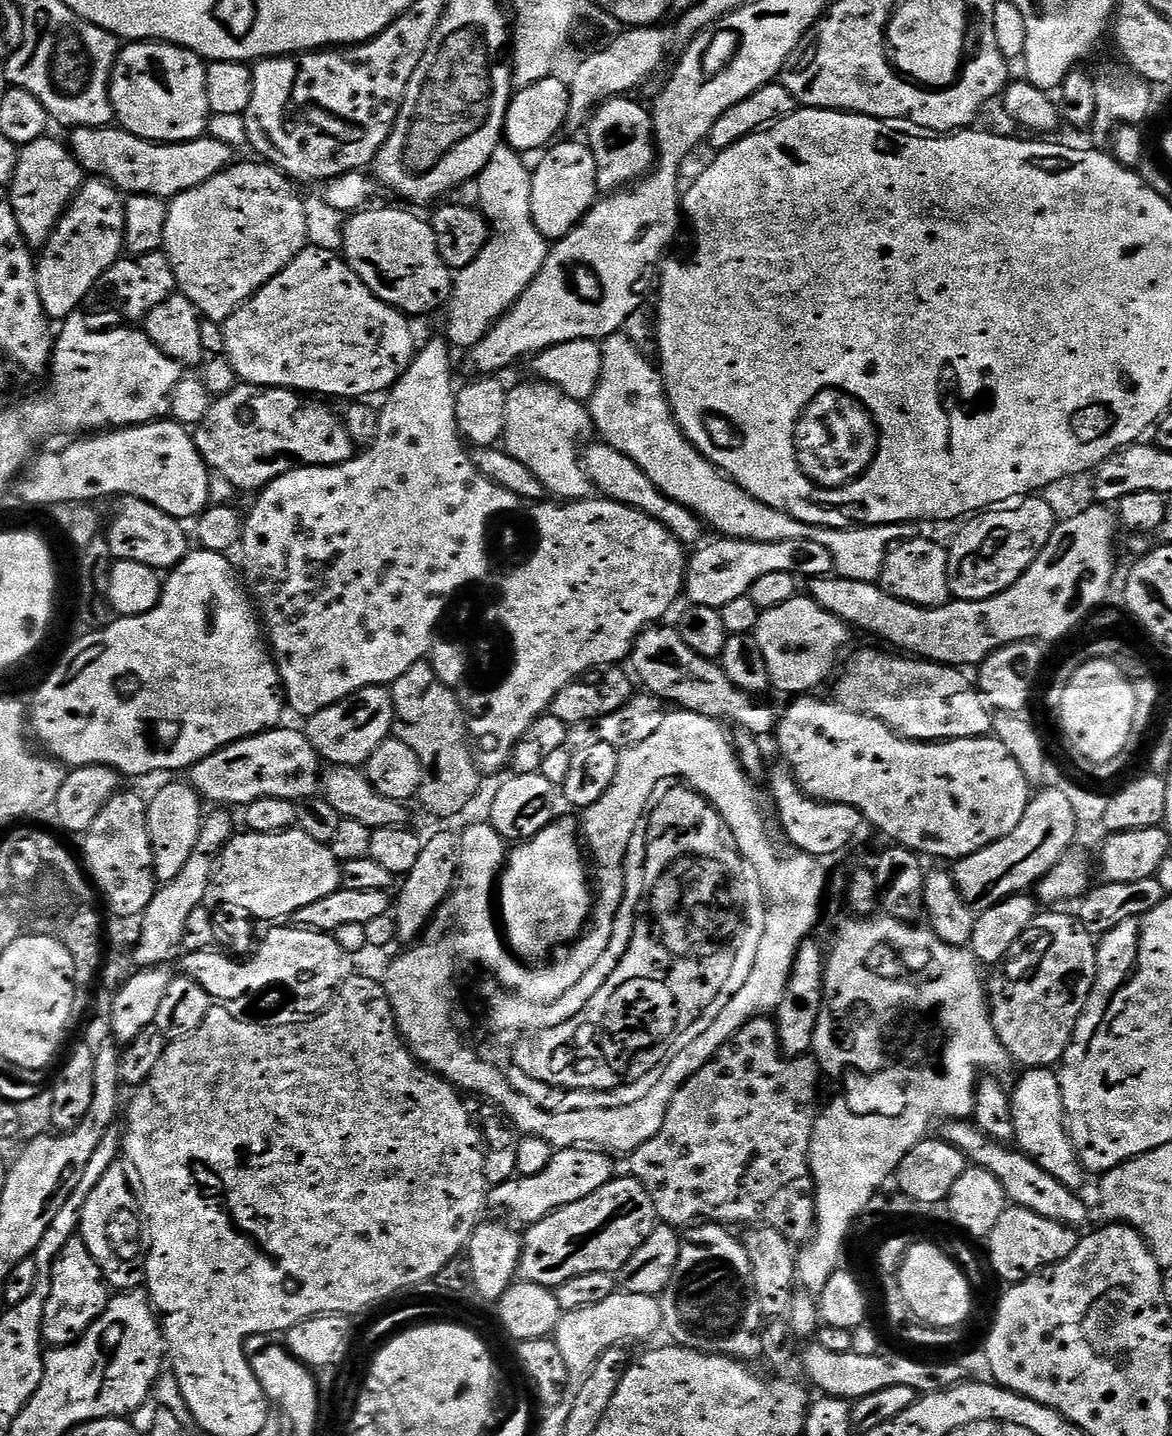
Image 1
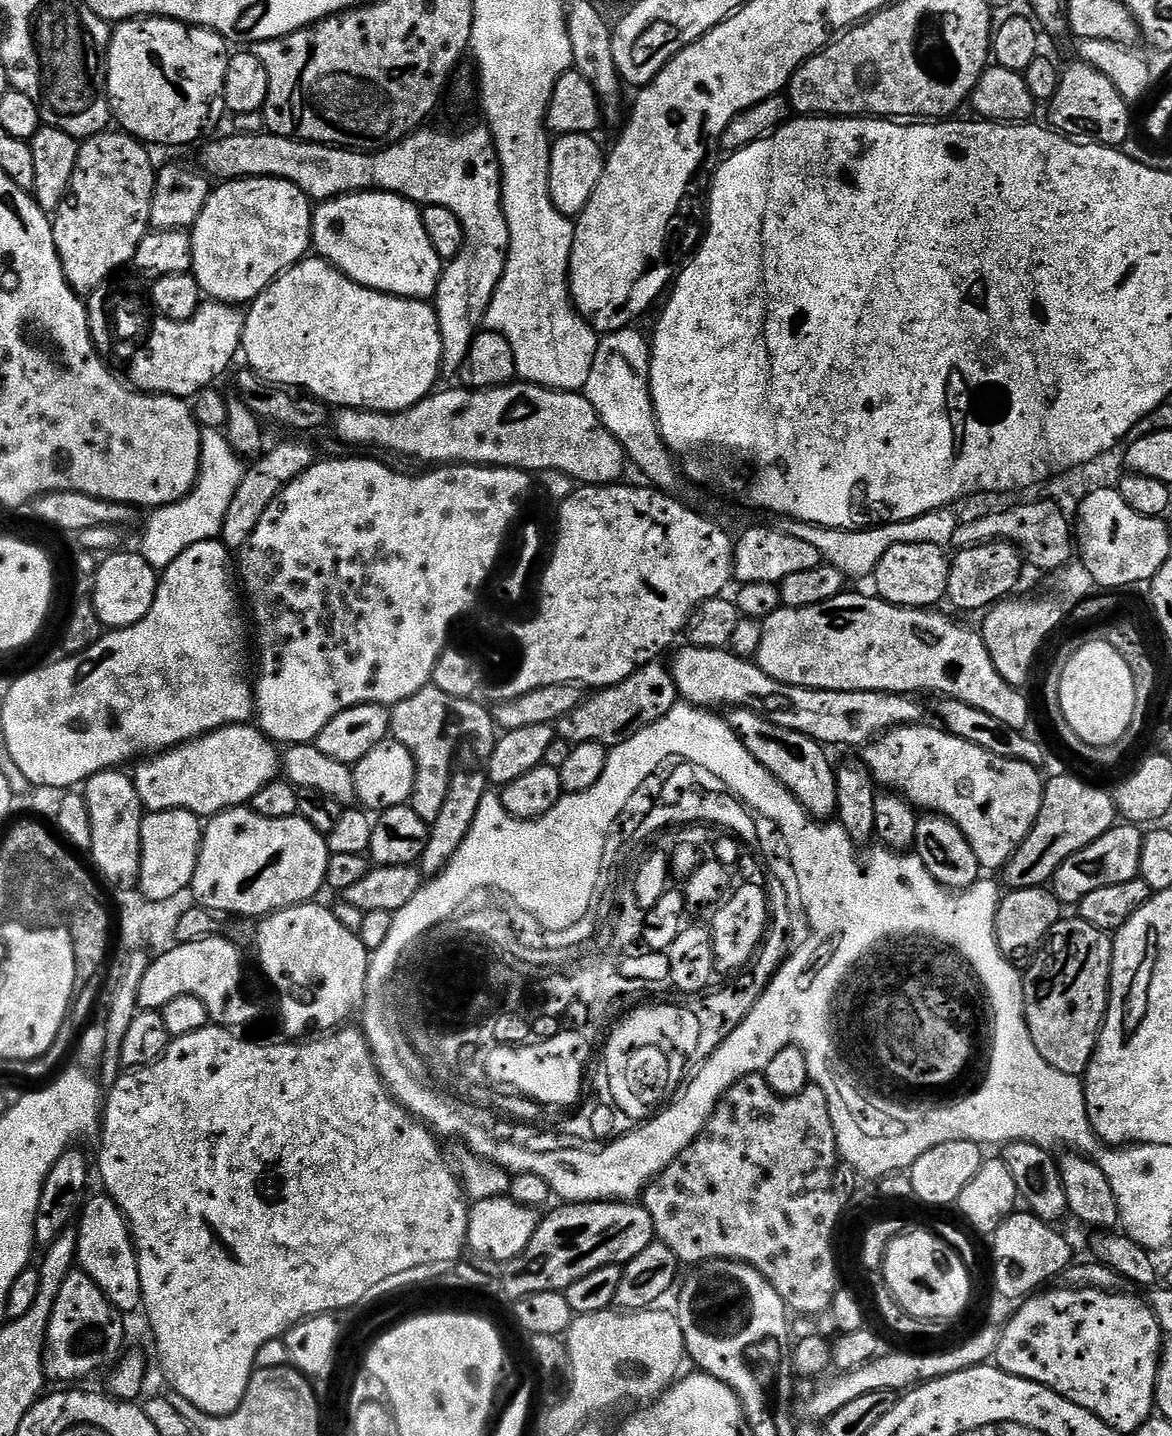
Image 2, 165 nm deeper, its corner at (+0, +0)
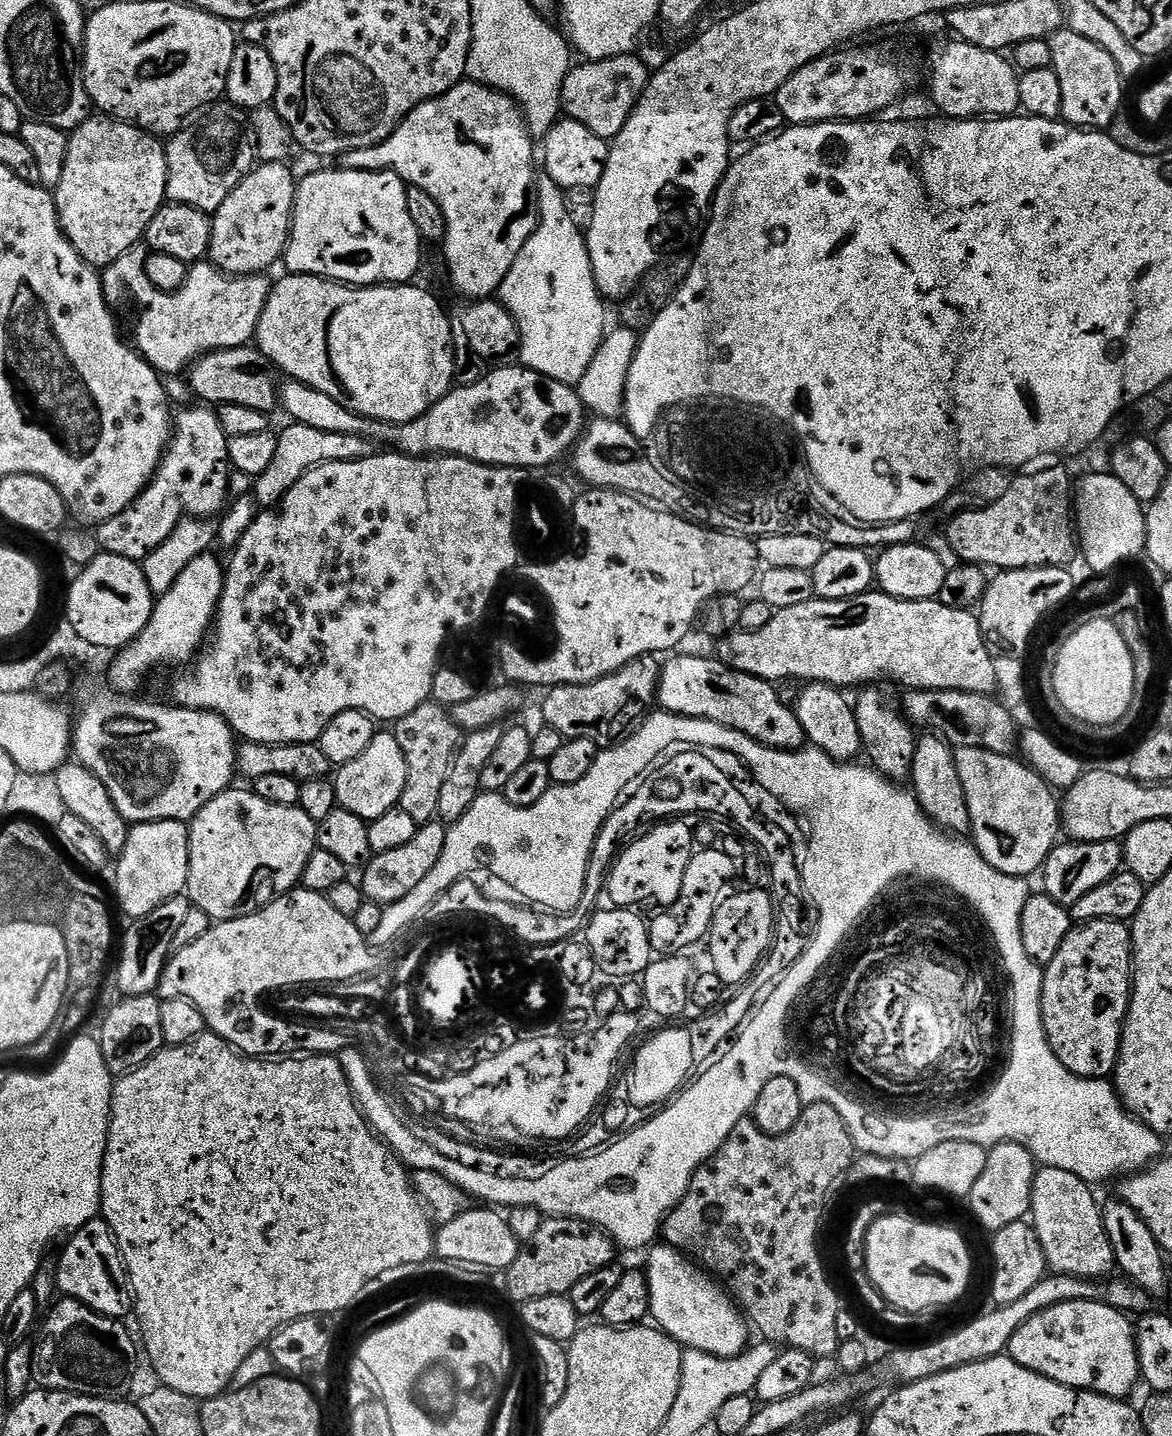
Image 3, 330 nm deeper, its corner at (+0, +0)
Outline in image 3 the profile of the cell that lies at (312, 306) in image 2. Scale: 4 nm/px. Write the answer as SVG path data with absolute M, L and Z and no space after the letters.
M284 274L284 277L279 281L278 279L272 285L272 293L268 295L268 301L264 303L264 309L260 315L260 321L256 327L256 334L254 337L255 347L260 349L260 353L267 358L268 363L272 365L273 369L279 370L287 379L297 380L306 386L310 386L314 390L322 390L322 394L330 394L330 398L334 398L334 402L338 402L342 406L346 406L350 411L356 412L359 416L367 416L369 420L378 420L389 426L399 426L402 424L411 424L413 420L418 419L419 416L425 416L429 408L433 404L437 404L445 394L447 394L454 384L454 369L452 366L452 322L449 313L444 313L444 308L427 292L424 288L415 288L415 283L409 282L406 284L377 284L375 286L353 286L351 284L342 284L334 280L329 280L322 276L302 276L299 274Z

